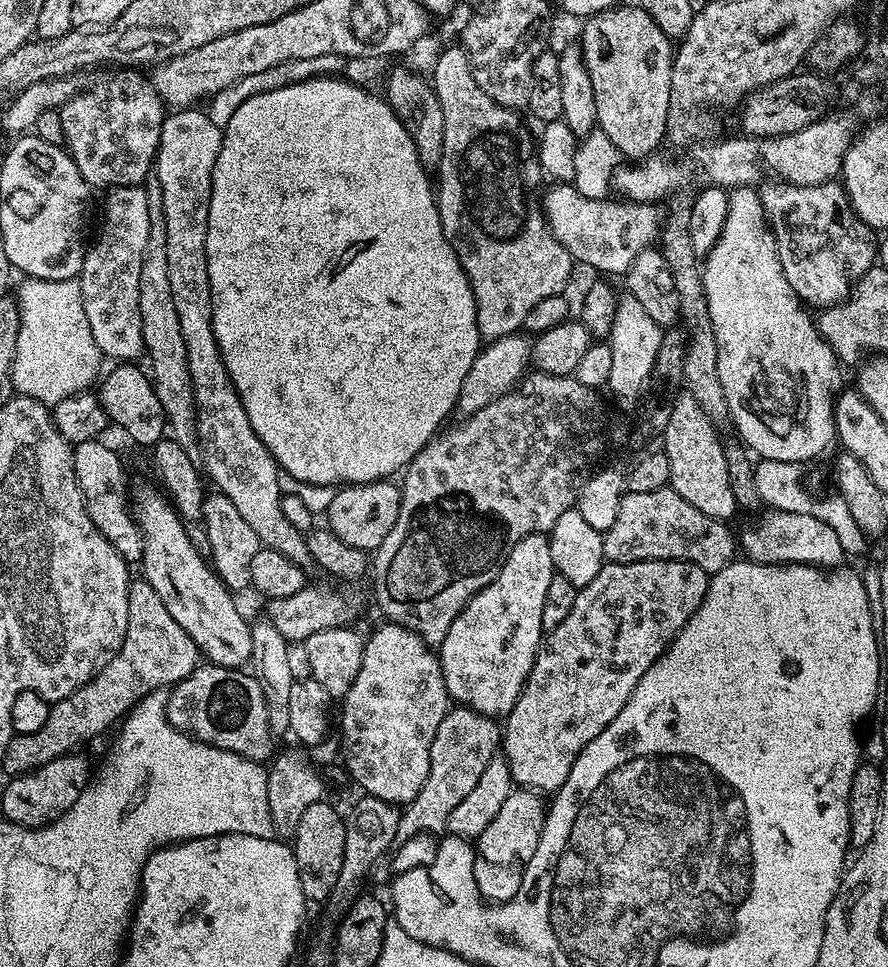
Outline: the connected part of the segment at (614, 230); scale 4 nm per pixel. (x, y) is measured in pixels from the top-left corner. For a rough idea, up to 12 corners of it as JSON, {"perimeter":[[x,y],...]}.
{"perimeter":[[575,183],[542,192],[573,261],[623,277],[657,243],[655,203],[591,200]]}

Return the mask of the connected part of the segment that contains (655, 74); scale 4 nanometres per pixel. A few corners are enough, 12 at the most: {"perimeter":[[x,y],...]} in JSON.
{"perimeter":[[644,8],[578,43],[599,131],[621,157],[668,131],[674,44]]}

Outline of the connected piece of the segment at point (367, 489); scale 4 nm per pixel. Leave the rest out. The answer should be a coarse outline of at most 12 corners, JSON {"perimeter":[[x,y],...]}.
{"perimeter":[[400,484],[340,486],[326,527],[372,554],[398,522]]}

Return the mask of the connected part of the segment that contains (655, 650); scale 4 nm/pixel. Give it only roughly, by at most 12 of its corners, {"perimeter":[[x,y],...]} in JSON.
{"perimeter":[[681,560],[608,562],[502,724],[559,792],[703,602]]}

